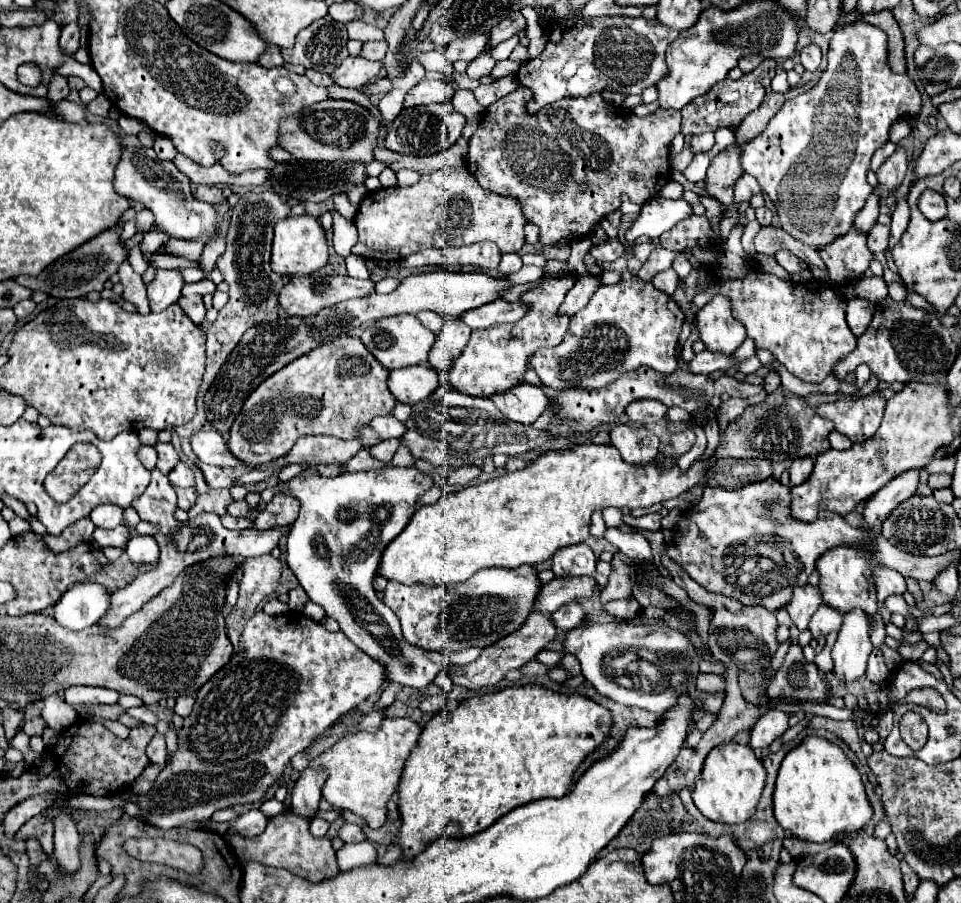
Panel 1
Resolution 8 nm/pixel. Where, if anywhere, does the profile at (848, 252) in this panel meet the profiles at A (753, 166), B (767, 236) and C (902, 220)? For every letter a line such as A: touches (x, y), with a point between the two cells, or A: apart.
A: touches (836, 238)
B: touches (821, 257)
C: apart

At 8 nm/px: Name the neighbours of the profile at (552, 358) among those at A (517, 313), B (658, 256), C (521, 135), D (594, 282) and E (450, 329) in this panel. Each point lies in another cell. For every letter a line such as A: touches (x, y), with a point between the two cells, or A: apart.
A: apart
B: touches (643, 278)
C: apart
D: touches (588, 301)
E: apart

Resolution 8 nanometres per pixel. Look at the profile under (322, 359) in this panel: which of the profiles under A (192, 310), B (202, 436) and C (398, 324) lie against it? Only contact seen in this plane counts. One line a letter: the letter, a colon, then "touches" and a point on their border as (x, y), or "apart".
A: apart
B: touches (234, 456)
C: touches (372, 354)

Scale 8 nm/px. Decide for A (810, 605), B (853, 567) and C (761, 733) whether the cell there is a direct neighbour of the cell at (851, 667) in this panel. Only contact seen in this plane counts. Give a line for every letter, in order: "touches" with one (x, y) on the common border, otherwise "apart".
A: apart
B: touches (862, 611)
C: apart

